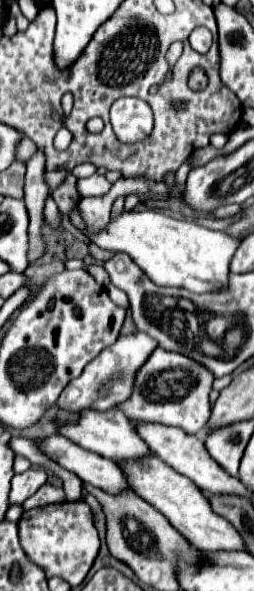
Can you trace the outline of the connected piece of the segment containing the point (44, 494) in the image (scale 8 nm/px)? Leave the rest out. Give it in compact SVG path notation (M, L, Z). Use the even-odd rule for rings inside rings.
M45 483L43 487L39 487L39 491L37 491L35 495L31 495L29 499L25 499L23 509L43 507L43 505L47 505L47 503L57 503L57 501L63 501L63 499L65 499L63 489L53 487L53 485L49 485L49 483Z

